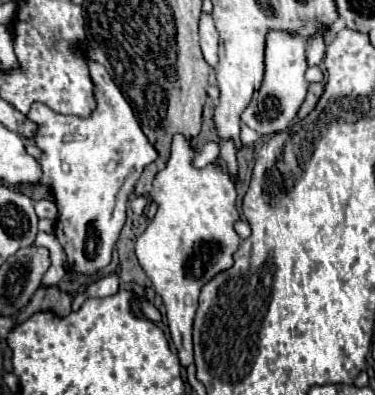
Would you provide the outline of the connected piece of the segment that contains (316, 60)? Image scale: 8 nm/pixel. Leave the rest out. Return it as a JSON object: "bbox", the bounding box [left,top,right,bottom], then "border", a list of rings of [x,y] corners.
{"bbox":[308,33,326,65],"border":[[[314,33],[314,39],[312,39],[310,49],[308,49],[308,63],[310,65],[320,65],[322,59],[324,59],[324,53],[326,53],[324,39],[322,39],[320,33]]]}

